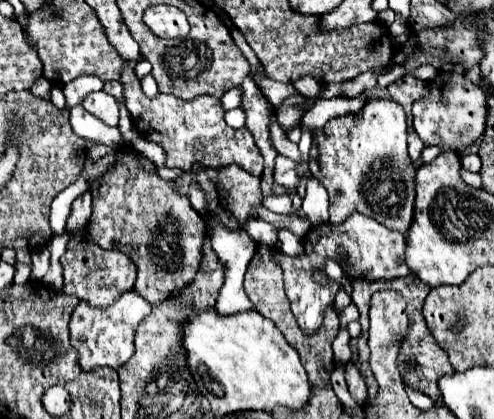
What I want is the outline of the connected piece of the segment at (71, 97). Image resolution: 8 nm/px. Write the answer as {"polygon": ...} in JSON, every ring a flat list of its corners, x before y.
{"polygon":[[82,75,74,81,70,81,68,85,64,85,64,97,66,97,66,105,74,107,80,105,84,101,84,97,92,91,100,91,104,87,104,83,96,77,96,75]]}

